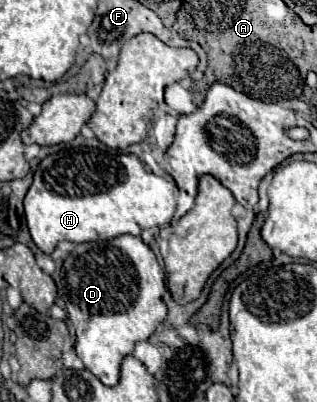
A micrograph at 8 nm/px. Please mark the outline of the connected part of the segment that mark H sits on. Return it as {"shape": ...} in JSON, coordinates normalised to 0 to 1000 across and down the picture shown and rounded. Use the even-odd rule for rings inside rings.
{"shape":[[[274,308],[262,311],[227,356],[196,361],[189,376],[158,381],[126,400],[120,420],[107,425],[107,450],[76,495],[95,585],[107,604],[151,634],[189,600],[271,604],[309,595],[360,595],[372,585],[442,585],[454,570],[530,560],[549,540],[549,520],[555,490],[517,440],[467,430],[429,386],[385,381],[379,373],[353,376],[347,366],[315,356]]]}

